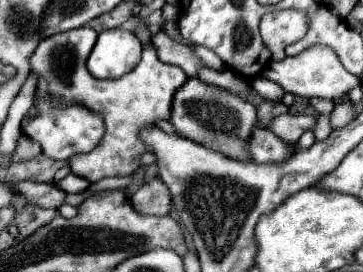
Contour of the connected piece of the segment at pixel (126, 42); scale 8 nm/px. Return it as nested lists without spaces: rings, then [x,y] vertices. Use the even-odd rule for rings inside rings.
[[[125,29],[103,31],[87,59],[87,69],[97,79],[117,79],[135,69],[141,59],[139,39]]]

